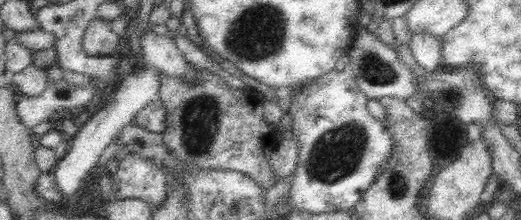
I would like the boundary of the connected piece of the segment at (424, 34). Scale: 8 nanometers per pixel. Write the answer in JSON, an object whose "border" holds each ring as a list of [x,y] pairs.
{"border":[[[429,30],[415,32],[412,35],[409,47],[417,63],[428,72],[443,68],[442,61],[442,38],[431,34]]]}

